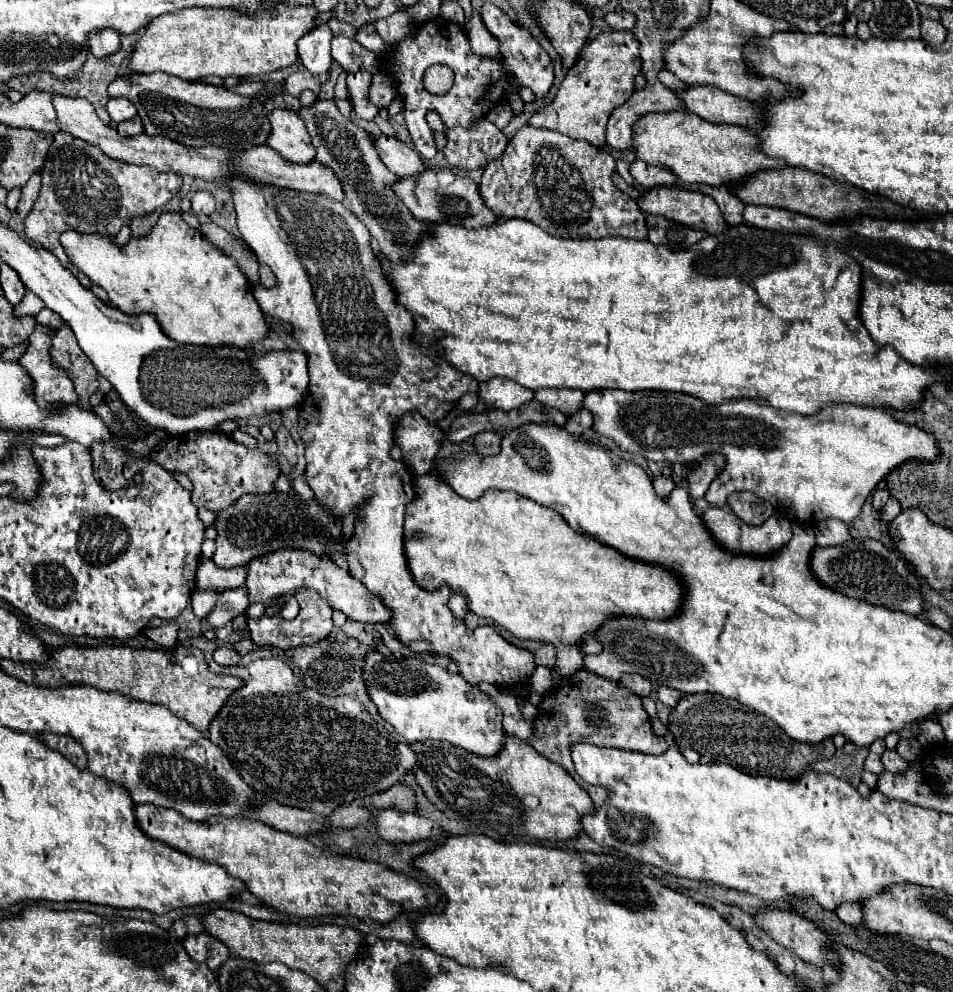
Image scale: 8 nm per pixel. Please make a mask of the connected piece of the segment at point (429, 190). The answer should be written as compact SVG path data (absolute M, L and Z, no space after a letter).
M427 169L425 173L417 177L405 177L399 183L395 183L393 191L407 203L409 211L425 221L425 223L449 223L449 225L461 225L467 229L477 229L477 227L489 227L491 223L499 223L501 217L485 207L485 201L479 193L479 185L471 177L459 177L449 173L449 181L441 183L439 171Z

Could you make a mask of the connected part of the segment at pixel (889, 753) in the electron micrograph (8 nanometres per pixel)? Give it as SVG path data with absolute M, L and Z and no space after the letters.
M885 749L883 763L885 763L885 769L891 771L891 773L903 773L909 767L909 763L903 757L899 757L893 749Z

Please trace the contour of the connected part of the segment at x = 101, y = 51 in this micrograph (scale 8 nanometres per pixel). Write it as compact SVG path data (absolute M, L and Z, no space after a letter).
M109 27L89 33L87 41L89 41L89 49L95 57L105 57L119 49L119 33Z

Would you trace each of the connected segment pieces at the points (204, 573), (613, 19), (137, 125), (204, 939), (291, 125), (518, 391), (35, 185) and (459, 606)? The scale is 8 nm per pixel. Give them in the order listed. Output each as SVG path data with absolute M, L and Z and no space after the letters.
M201 557L197 567L197 587L199 589L229 589L229 587L241 587L247 577L247 565L237 569L221 569L215 567L215 563L207 557Z
M613 11L605 15L603 19L611 25L611 29L617 29L617 31L631 31L637 23L637 17L629 11Z
M133 117L129 121L123 121L117 125L117 133L121 137L135 137L135 135L141 135L143 133L143 123L139 117Z
M199 933L199 935L187 935L183 939L183 947L195 959L197 963L207 961L211 971L219 971L219 967L227 961L229 949L213 935L209 933Z
M275 109L269 113L271 119L271 135L267 145L273 147L279 155L283 155L291 163L313 163L315 147L311 145L311 137L303 127L303 121L295 111Z
M493 377L491 381L481 383L479 395L481 395L481 401L485 401L489 407L511 411L511 409L521 407L523 403L531 401L533 391L521 387L519 383L515 383L507 377Z
M33 173L31 179L27 181L27 185L21 189L21 201L19 201L19 207L17 207L17 215L21 219L25 219L39 195L39 189L41 189L41 173Z
M451 595L451 599L449 599L449 609L451 609L451 613L455 615L455 617L465 617L465 613L467 613L467 601L465 601L465 597L461 595Z

